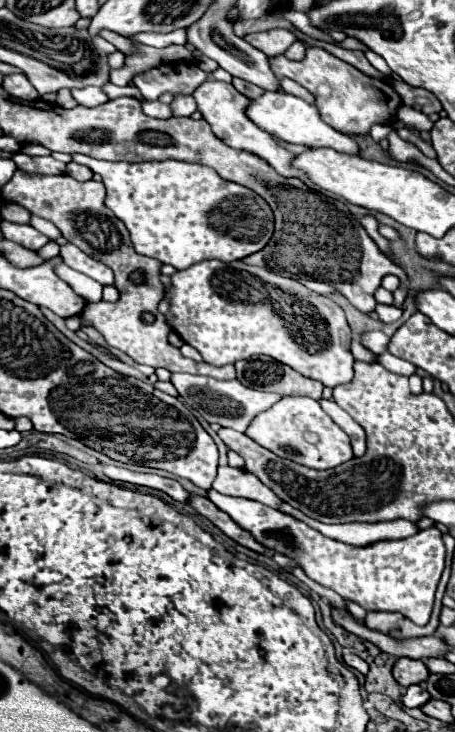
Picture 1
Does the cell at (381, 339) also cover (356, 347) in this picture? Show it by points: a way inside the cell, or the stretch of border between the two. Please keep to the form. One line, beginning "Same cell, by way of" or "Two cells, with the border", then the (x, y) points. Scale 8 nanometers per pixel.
Two cells, with the border (358, 337), (360, 342), (363, 344), (363, 347), (366, 347), (369, 351), (371, 351), (371, 353), (374, 353), (378, 357)

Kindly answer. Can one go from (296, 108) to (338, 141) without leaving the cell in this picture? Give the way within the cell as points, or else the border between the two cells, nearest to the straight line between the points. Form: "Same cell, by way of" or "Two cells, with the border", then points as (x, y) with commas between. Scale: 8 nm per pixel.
Same cell, by way of (314, 127)

